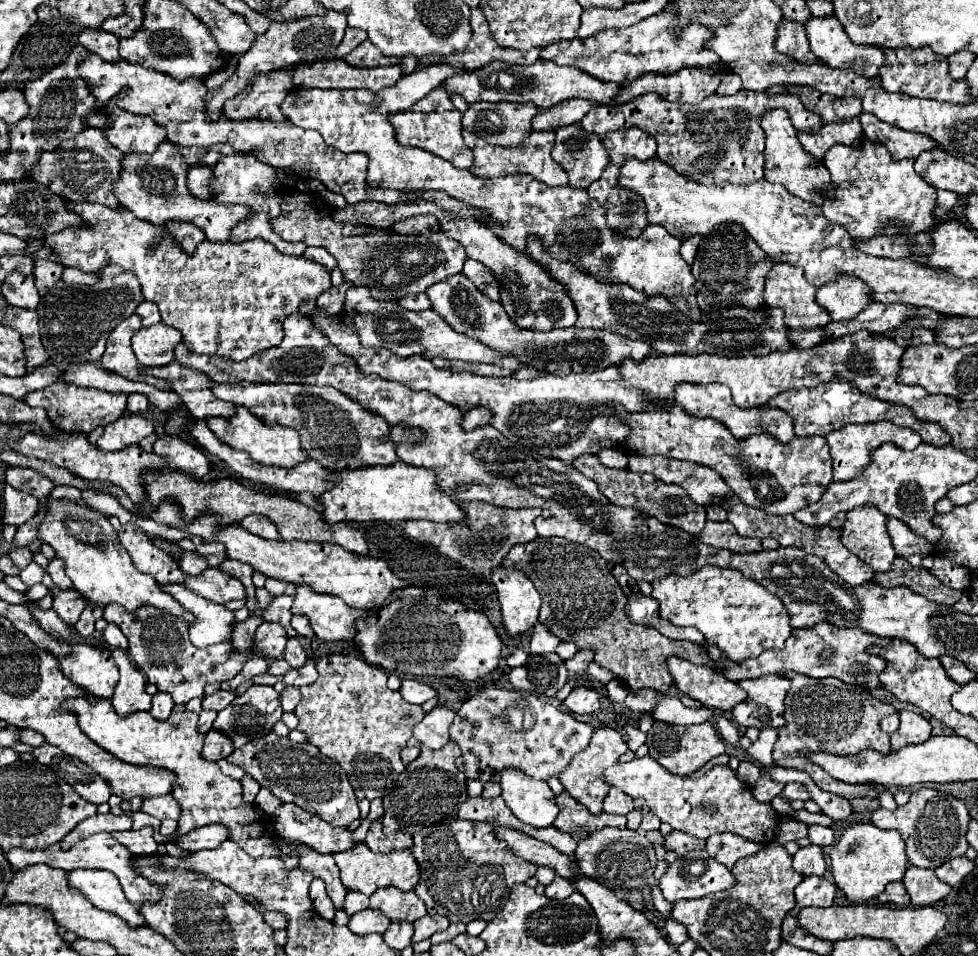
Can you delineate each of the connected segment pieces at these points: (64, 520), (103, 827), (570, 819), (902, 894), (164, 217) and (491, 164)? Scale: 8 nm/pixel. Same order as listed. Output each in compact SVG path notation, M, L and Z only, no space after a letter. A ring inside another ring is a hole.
M46 499L46 507L48 513L40 523L38 539L48 543L56 551L56 557L66 563L66 575L72 579L74 589L80 591L92 605L104 607L108 603L120 603L126 611L136 611L142 605L154 605L188 623L194 621L194 615L188 613L172 595L164 593L152 575L136 571L106 515L64 499Z
M106 813L106 815L92 815L84 821L80 821L72 833L68 833L60 845L64 849L76 845L78 841L98 833L98 831L126 831L126 829L132 829L132 815L130 813L122 813L122 815L112 815L112 813Z
M566 791L556 795L556 803L560 807L560 813L556 817L556 829L574 833L574 831L598 831L604 827L626 827L626 817L624 815L610 815L610 813L600 813L592 815L584 805L576 803Z
M900 881L896 883L888 883L886 889L878 895L880 903L890 903L890 905L898 905L898 907L908 907L910 899L908 893L904 891L904 885Z
M164 141L154 153L124 153L120 179L112 183L112 191L122 207L132 211L138 219L150 221L154 225L164 225L166 221L192 223L204 231L208 241L228 241L228 235L240 219L248 219L248 207L232 203L216 203L214 199L200 201L188 193L186 187L188 165L176 149L176 143Z
M532 131L524 143L518 147L498 147L498 145L484 145L484 147L474 147L474 165L470 171L476 177L482 179L494 179L494 177L504 177L504 175L532 175L534 179L540 179L546 185L568 185L568 177L564 175L564 169L550 157L550 151L554 147L554 131Z

